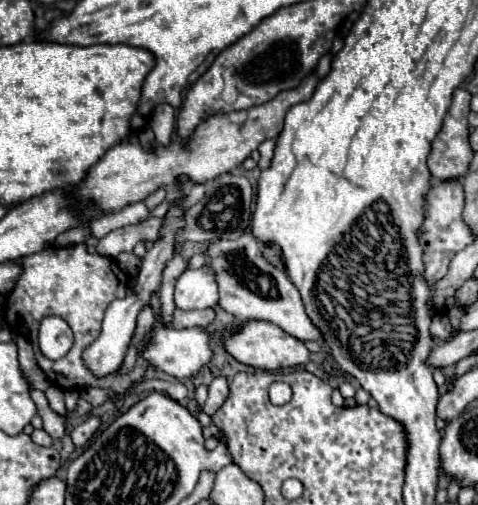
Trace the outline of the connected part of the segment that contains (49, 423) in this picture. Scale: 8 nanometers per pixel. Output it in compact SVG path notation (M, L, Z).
M32 387L32 389L30 389L30 395L32 395L32 399L34 399L36 407L38 407L38 415L40 415L42 421L44 421L44 431L46 431L52 439L62 439L62 437L64 437L64 431L66 431L64 419L50 409L48 399L46 399L46 395L44 395L42 391L38 391L38 389Z

